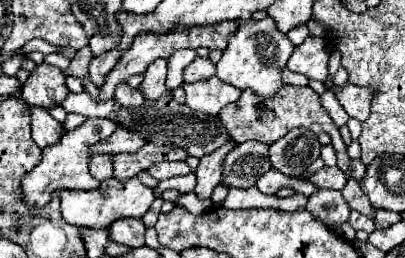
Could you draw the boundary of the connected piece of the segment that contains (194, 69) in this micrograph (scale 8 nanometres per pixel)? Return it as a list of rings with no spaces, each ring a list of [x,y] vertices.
[[[196,57],[184,71],[184,81],[186,83],[196,83],[212,77],[216,73],[216,65],[208,57]]]

